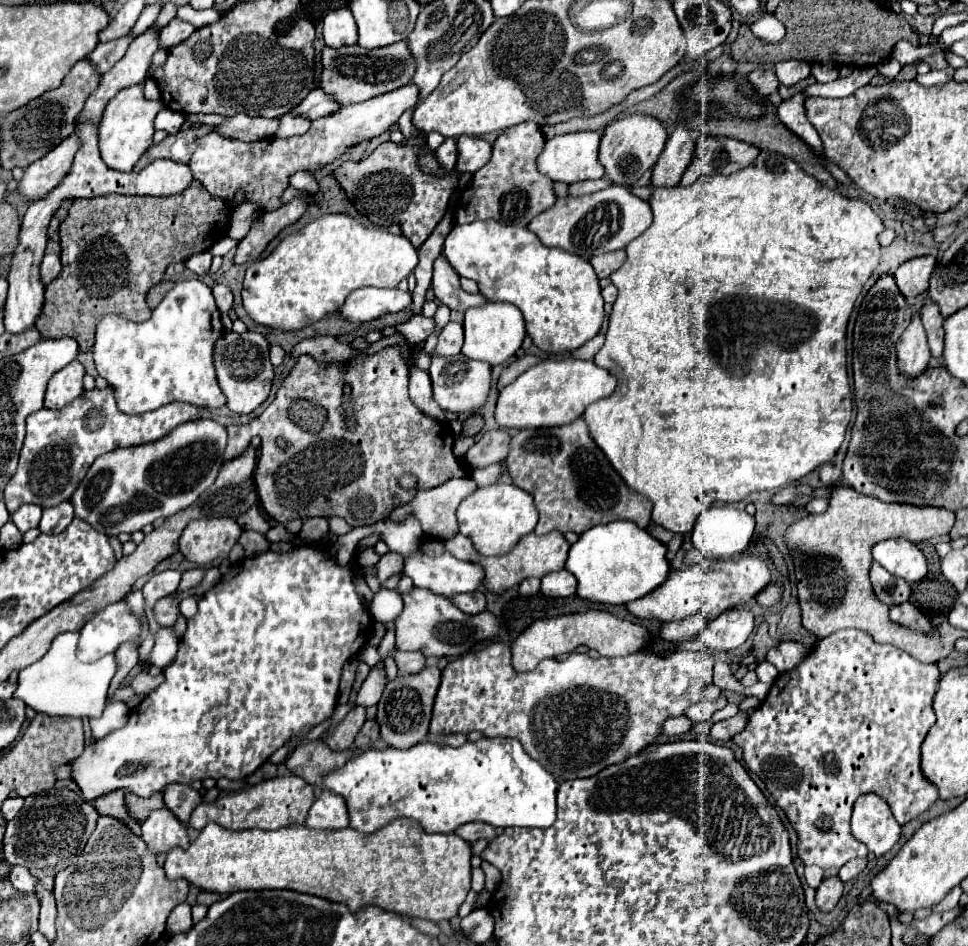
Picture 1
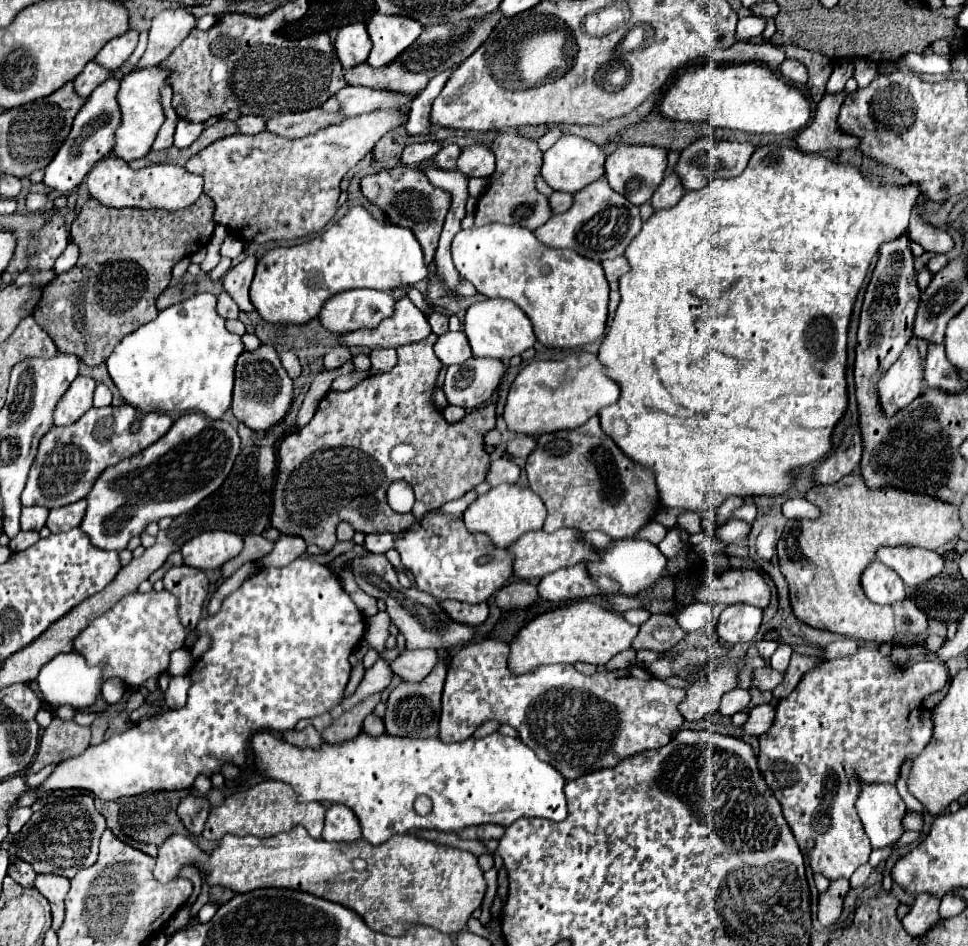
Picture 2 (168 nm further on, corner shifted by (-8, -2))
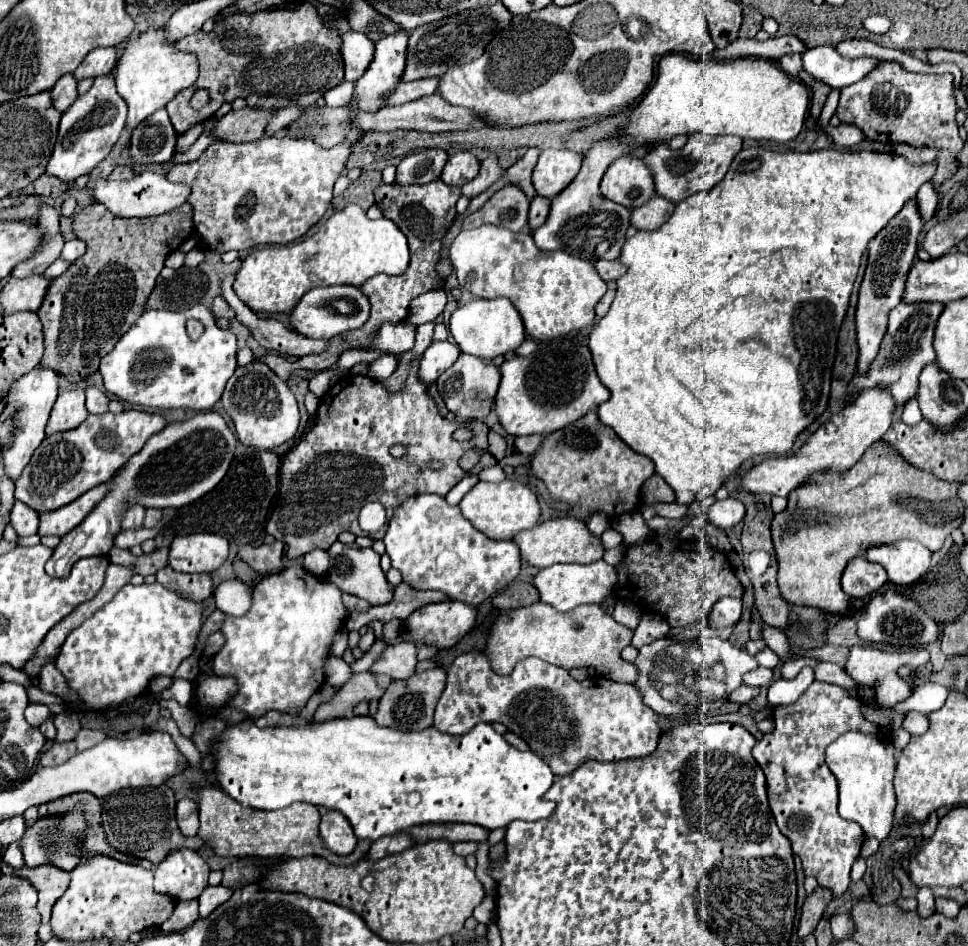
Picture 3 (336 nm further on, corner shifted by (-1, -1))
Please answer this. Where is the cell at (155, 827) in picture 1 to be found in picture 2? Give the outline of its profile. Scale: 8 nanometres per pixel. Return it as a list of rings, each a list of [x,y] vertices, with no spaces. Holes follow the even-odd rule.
[[[169,835],[169,839],[159,845],[157,853],[157,865],[155,865],[155,877],[165,883],[177,877],[177,871],[181,865],[193,865],[207,859],[207,853],[201,851],[189,835]]]

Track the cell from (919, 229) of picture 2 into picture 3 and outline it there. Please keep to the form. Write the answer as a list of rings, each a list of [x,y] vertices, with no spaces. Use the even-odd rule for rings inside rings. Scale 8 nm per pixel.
[[[928,180],[928,182],[924,182],[924,186],[920,186],[920,190],[918,190],[918,194],[916,194],[916,200],[918,200],[920,212],[922,212],[922,216],[924,216],[926,222],[932,218],[936,206],[938,206],[940,192],[942,192],[942,190],[936,188],[932,180]]]

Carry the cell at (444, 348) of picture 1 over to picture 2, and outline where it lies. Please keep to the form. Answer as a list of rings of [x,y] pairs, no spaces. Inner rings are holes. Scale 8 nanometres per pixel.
[[[463,331],[457,333],[445,333],[437,339],[435,343],[435,355],[443,365],[453,365],[453,363],[463,363],[471,357],[471,347],[467,341],[467,335]]]

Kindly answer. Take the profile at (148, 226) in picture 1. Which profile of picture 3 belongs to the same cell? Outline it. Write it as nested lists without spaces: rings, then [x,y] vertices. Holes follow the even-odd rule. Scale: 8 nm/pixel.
[[[90,204],[80,214],[76,214],[74,234],[86,242],[88,250],[62,276],[52,280],[38,316],[44,326],[44,356],[40,366],[56,370],[56,374],[62,374],[68,382],[78,384],[98,370],[100,358],[114,348],[122,334],[144,312],[146,300],[156,284],[156,276],[164,268],[164,260],[170,254],[170,240],[172,250],[176,250],[180,242],[194,234],[192,208],[190,204],[182,204],[180,208],[156,218],[120,218],[110,214],[104,204]]]

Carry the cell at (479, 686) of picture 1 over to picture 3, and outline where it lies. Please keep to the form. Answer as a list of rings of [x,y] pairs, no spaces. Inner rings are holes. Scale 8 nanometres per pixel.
[[[480,652],[458,656],[450,670],[442,698],[434,712],[434,728],[446,734],[466,734],[480,722],[500,722],[530,744],[554,774],[574,772],[588,760],[616,762],[648,756],[660,738],[658,716],[644,702],[634,684],[620,684],[608,678],[576,682],[568,670],[526,658],[516,664],[510,676],[492,672]]]

